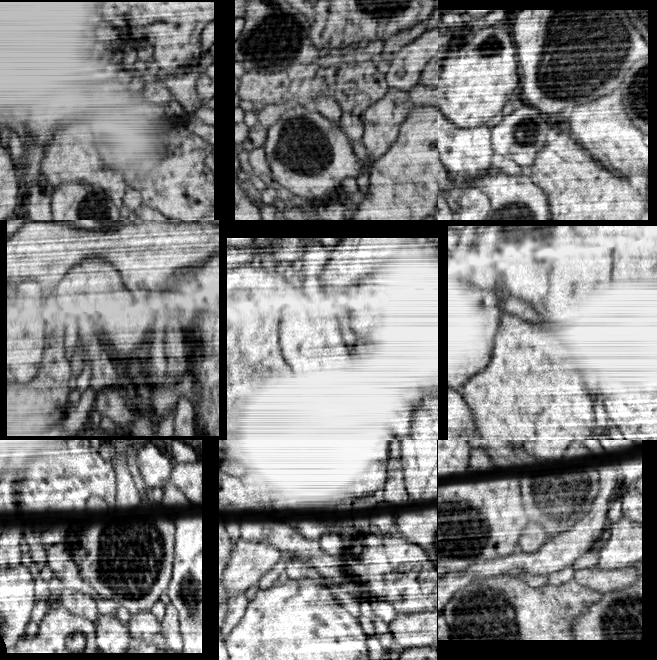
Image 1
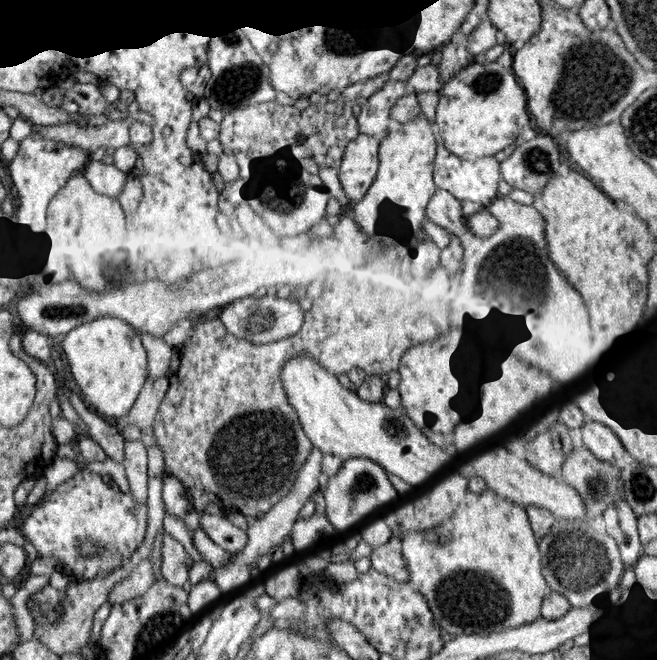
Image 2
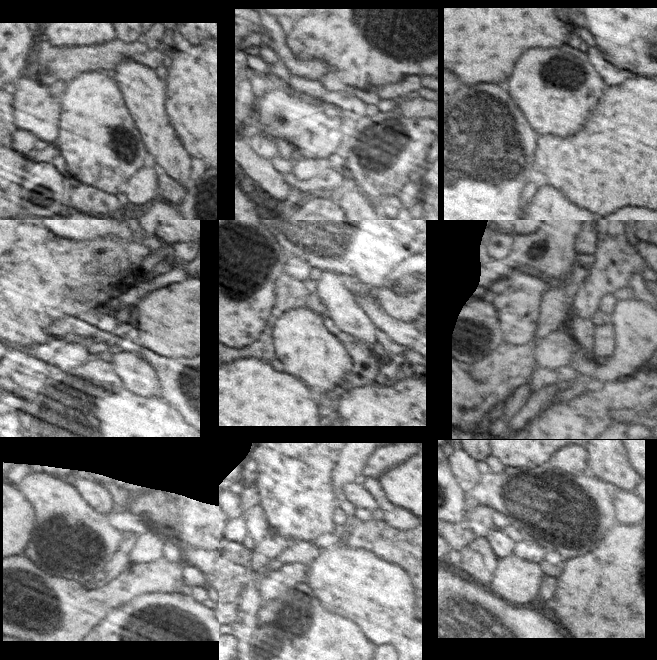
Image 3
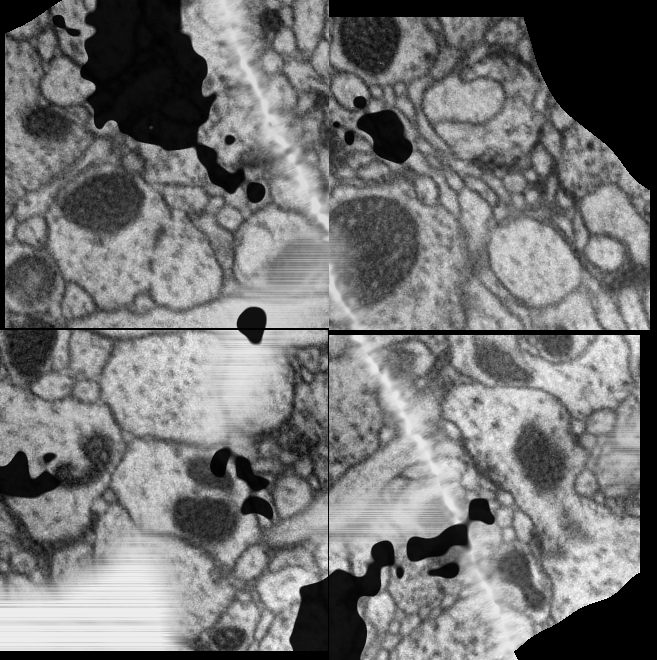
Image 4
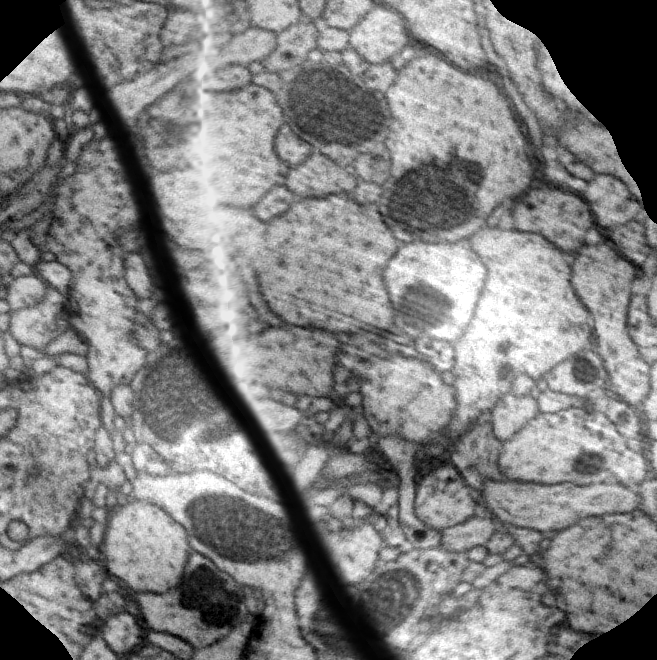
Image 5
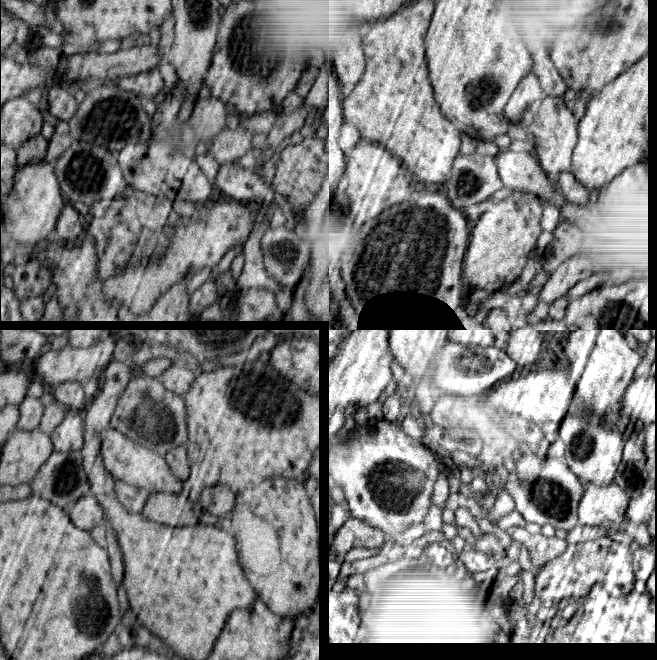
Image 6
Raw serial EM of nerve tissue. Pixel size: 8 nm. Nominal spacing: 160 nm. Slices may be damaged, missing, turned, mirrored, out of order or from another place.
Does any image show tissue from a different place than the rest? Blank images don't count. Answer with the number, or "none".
none

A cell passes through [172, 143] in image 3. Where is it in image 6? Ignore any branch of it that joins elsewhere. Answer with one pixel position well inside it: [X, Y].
[616, 122]

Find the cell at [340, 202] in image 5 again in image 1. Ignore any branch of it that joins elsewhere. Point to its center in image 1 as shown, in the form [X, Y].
[532, 398]

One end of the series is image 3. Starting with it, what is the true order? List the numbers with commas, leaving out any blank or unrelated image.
3, 5, 4, 2, 1, 6

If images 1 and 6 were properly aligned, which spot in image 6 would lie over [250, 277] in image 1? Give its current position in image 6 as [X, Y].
[449, 379]

